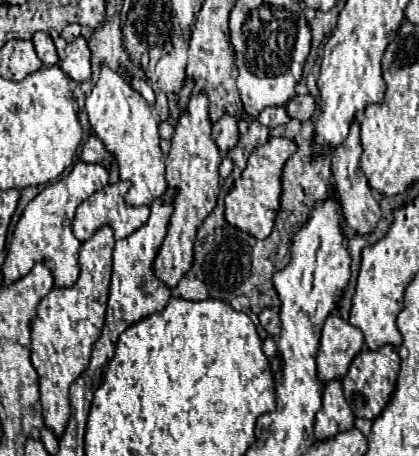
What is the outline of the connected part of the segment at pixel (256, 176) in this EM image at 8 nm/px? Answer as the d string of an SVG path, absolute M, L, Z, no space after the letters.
M279 136L279 138L269 138L267 144L257 146L251 152L251 156L247 160L247 168L243 170L241 178L235 180L235 186L231 188L231 192L225 196L225 220L233 228L243 230L243 232L255 236L257 240L265 240L271 234L273 220L279 210L281 170L283 170L283 164L287 162L287 158L293 156L293 150L297 150L297 146L293 146L293 140Z

